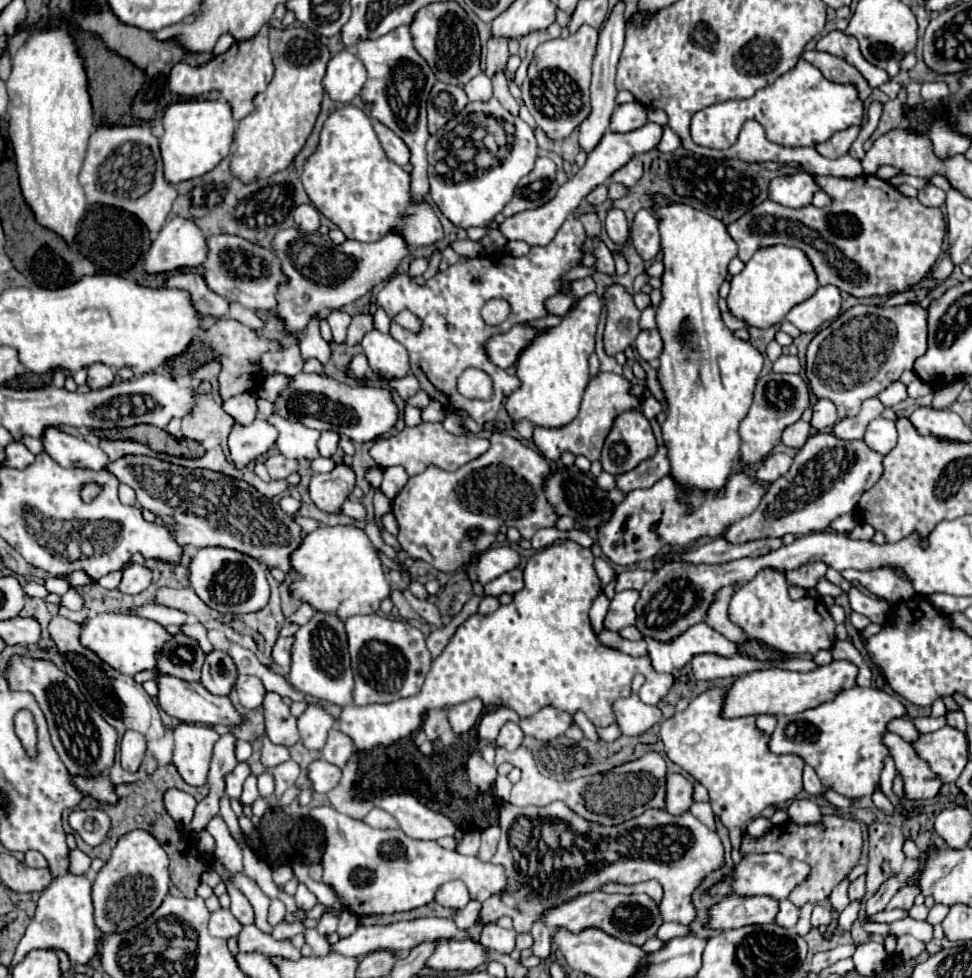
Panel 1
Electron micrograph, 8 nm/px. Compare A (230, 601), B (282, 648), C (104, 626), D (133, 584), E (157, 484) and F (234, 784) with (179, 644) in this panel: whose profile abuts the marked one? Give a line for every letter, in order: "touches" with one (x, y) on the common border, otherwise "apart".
A: apart
B: apart
C: touches (162, 651)
D: apart
E: apart
F: apart

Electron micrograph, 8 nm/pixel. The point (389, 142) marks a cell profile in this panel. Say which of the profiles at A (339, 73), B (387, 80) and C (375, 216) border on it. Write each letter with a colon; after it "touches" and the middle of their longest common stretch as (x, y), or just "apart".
A: apart
B: touches (397, 135)
C: touches (382, 146)

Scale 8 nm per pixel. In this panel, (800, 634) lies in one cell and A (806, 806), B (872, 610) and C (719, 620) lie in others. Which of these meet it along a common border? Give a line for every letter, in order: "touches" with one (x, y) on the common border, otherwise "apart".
A: apart
B: apart
C: touches (734, 622)

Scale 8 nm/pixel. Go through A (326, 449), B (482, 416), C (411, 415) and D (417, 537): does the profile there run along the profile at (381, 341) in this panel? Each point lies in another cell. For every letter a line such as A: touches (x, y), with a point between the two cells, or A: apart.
A: apart
B: touches (404, 348)
C: apart
D: apart

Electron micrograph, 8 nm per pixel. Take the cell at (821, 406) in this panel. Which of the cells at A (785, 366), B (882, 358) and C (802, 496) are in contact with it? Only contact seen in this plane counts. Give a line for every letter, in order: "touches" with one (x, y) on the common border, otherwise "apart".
A: apart
B: touches (834, 405)
C: touches (822, 430)

